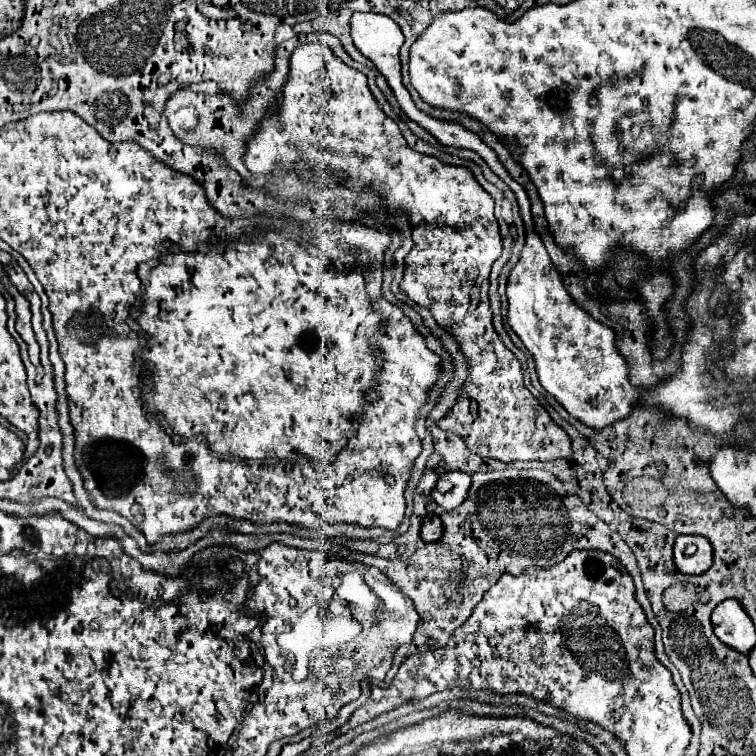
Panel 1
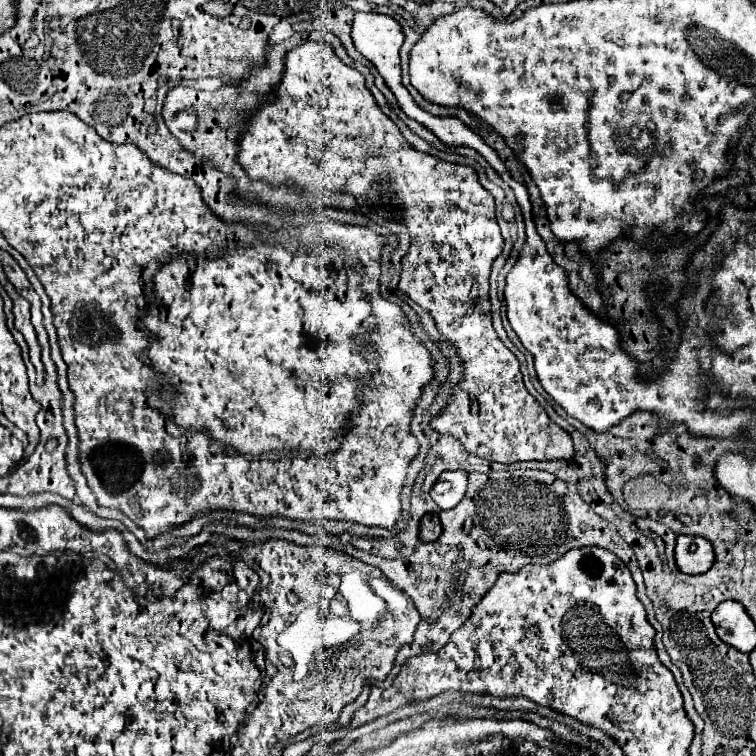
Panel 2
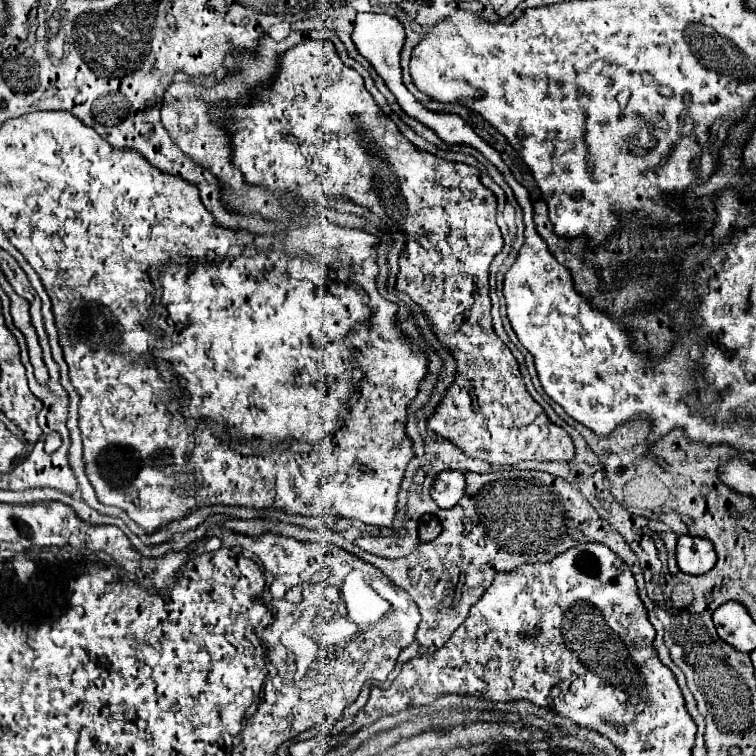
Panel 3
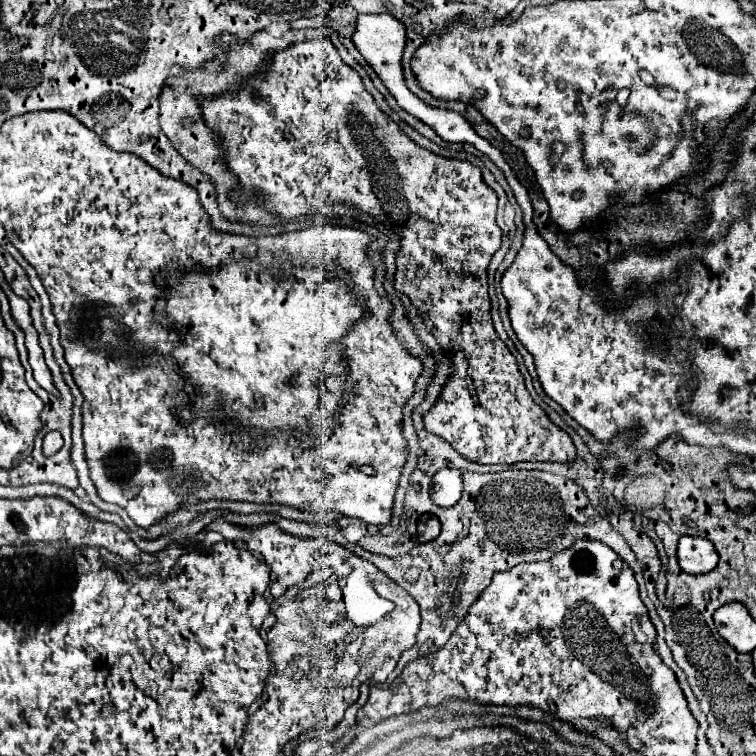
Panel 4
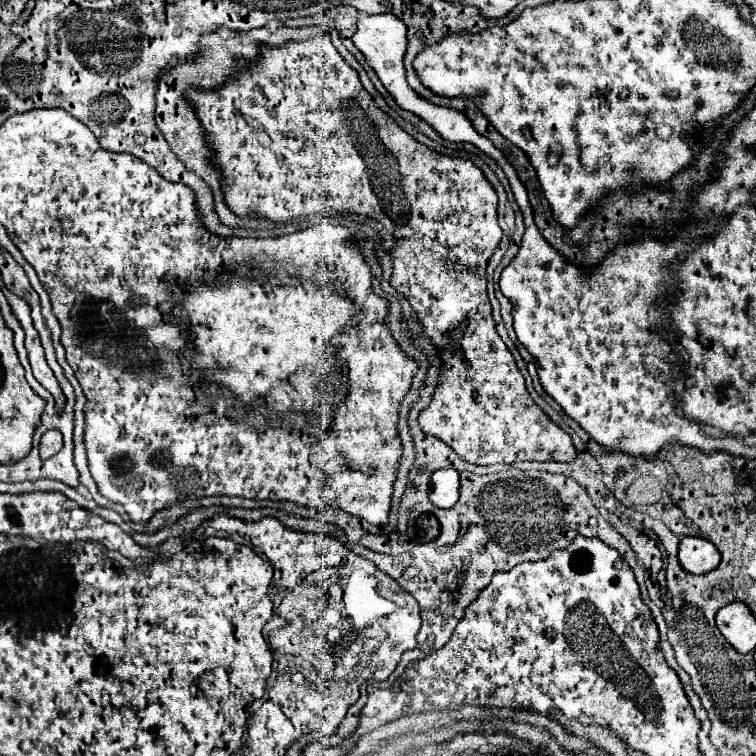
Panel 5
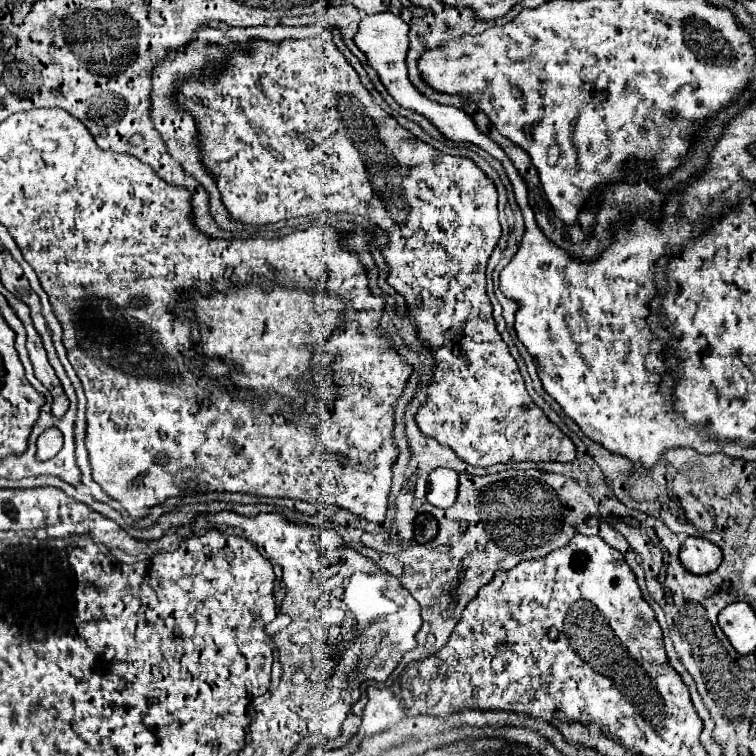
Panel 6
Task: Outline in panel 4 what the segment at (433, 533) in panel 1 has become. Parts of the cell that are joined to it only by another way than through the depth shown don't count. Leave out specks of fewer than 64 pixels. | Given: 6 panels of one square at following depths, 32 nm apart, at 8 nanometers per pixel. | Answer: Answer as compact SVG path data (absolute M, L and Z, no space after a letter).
M424 514L418 520L418 540L428 542L440 534L440 522L434 514Z

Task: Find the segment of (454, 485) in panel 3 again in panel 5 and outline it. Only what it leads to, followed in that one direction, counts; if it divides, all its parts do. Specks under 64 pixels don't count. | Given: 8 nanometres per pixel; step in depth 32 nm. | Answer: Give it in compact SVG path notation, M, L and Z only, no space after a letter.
M436 470L432 474L430 502L438 508L452 508L460 496L460 474L458 470Z

